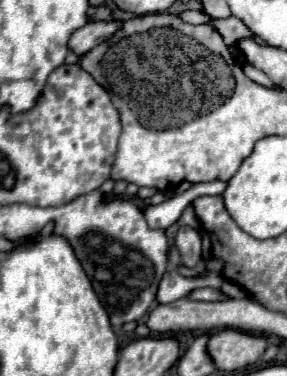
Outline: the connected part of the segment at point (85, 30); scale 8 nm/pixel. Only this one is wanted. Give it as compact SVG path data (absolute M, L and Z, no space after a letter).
M92 22L92 24L86 24L82 28L78 28L70 40L68 40L68 48L72 52L76 52L78 56L86 54L90 48L94 48L96 44L108 40L118 28L120 28L122 22Z

